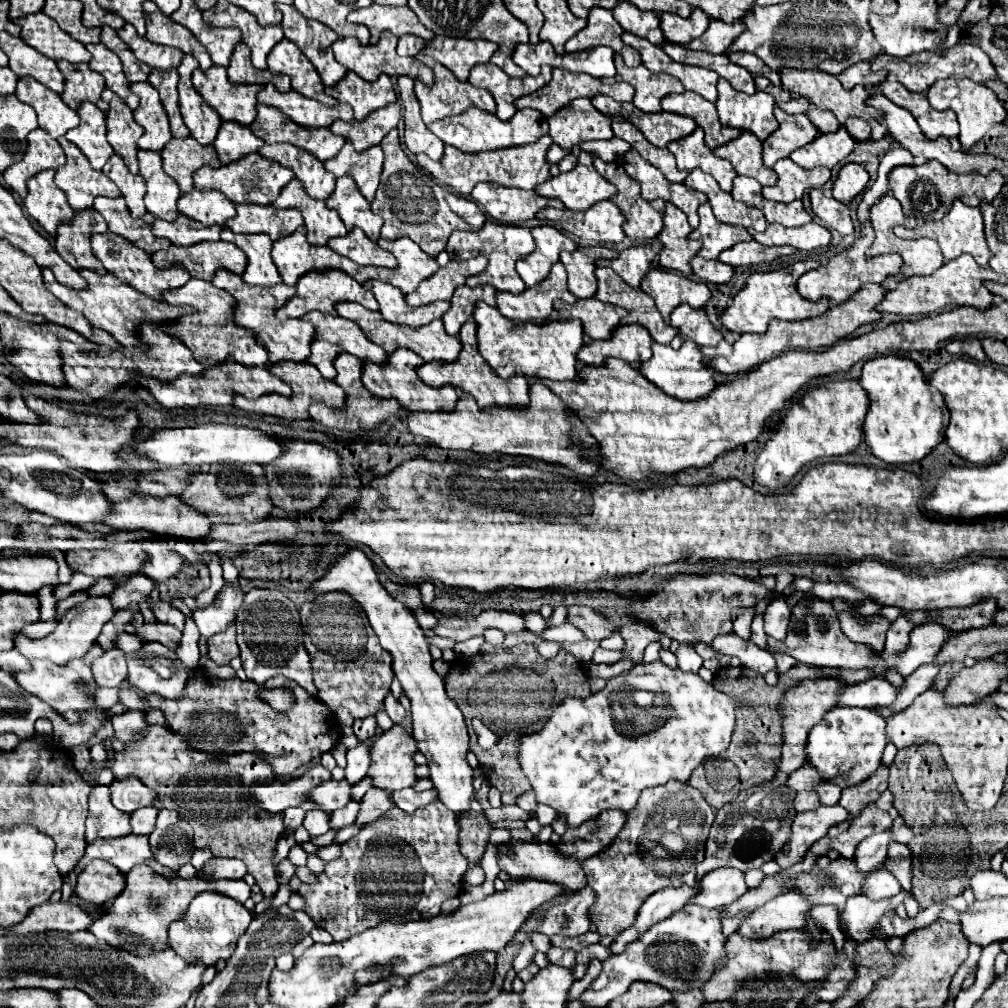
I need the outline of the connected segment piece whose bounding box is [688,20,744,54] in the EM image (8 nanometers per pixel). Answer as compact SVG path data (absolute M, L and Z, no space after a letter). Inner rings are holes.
M712 20L708 26L708 32L704 32L700 38L692 40L688 48L692 50L701 50L710 52L710 54L724 54L732 40L744 32L744 22L736 24L724 24L720 20Z

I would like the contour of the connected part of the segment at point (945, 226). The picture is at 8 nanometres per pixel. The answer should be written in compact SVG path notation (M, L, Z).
M954 200L950 210L946 212L946 216L938 222L926 222L922 226L916 226L914 230L906 230L902 226L894 228L894 234L898 238L932 238L940 244L940 250L944 254L946 260L952 260L964 252L972 254L974 260L980 264L980 266L986 266L992 252L984 240L984 224L982 224L982 214L980 214L980 208L970 208L970 206L964 206L960 200Z

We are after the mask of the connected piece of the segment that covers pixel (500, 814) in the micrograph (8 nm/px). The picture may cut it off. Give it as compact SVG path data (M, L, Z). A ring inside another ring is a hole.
M502 804L500 808L488 808L488 810L484 810L484 814L492 820L492 824L506 822L506 820L528 820L530 818L530 814L522 808L518 808L516 804L512 804L512 806Z

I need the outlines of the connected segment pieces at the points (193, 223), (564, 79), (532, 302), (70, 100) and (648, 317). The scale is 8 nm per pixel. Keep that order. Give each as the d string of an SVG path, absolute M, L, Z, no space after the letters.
M180 214L174 222L166 222L156 218L152 224L154 236L168 238L176 246L192 246L204 240L220 240L222 226L204 226L198 220L188 220L188 216Z
M562 68L552 70L552 80L540 88L538 92L532 92L528 96L522 96L516 100L516 108L534 108L542 112L546 118L554 114L558 108L564 108L576 98L594 98L598 94L606 94L618 102L630 102L634 96L634 88L626 82L616 84L604 84L602 80L580 74L580 72L568 72Z
M556 262L546 280L540 284L526 288L520 294L496 292L496 306L502 316L514 322L544 322L550 318L552 302L556 298L566 300L568 304L578 298L568 290L566 284L566 268L562 262Z
M58 60L58 68L66 78L62 100L70 108L78 108L80 102L88 100L100 110L108 112L108 102L104 102L100 96L104 90L104 78L98 72L92 72L88 64L68 64L66 60Z
M596 268L596 278L598 278L596 298L626 308L630 320L644 326L654 342L670 344L670 340L678 334L676 328L662 320L652 296L644 294L640 288L630 288L612 268Z

